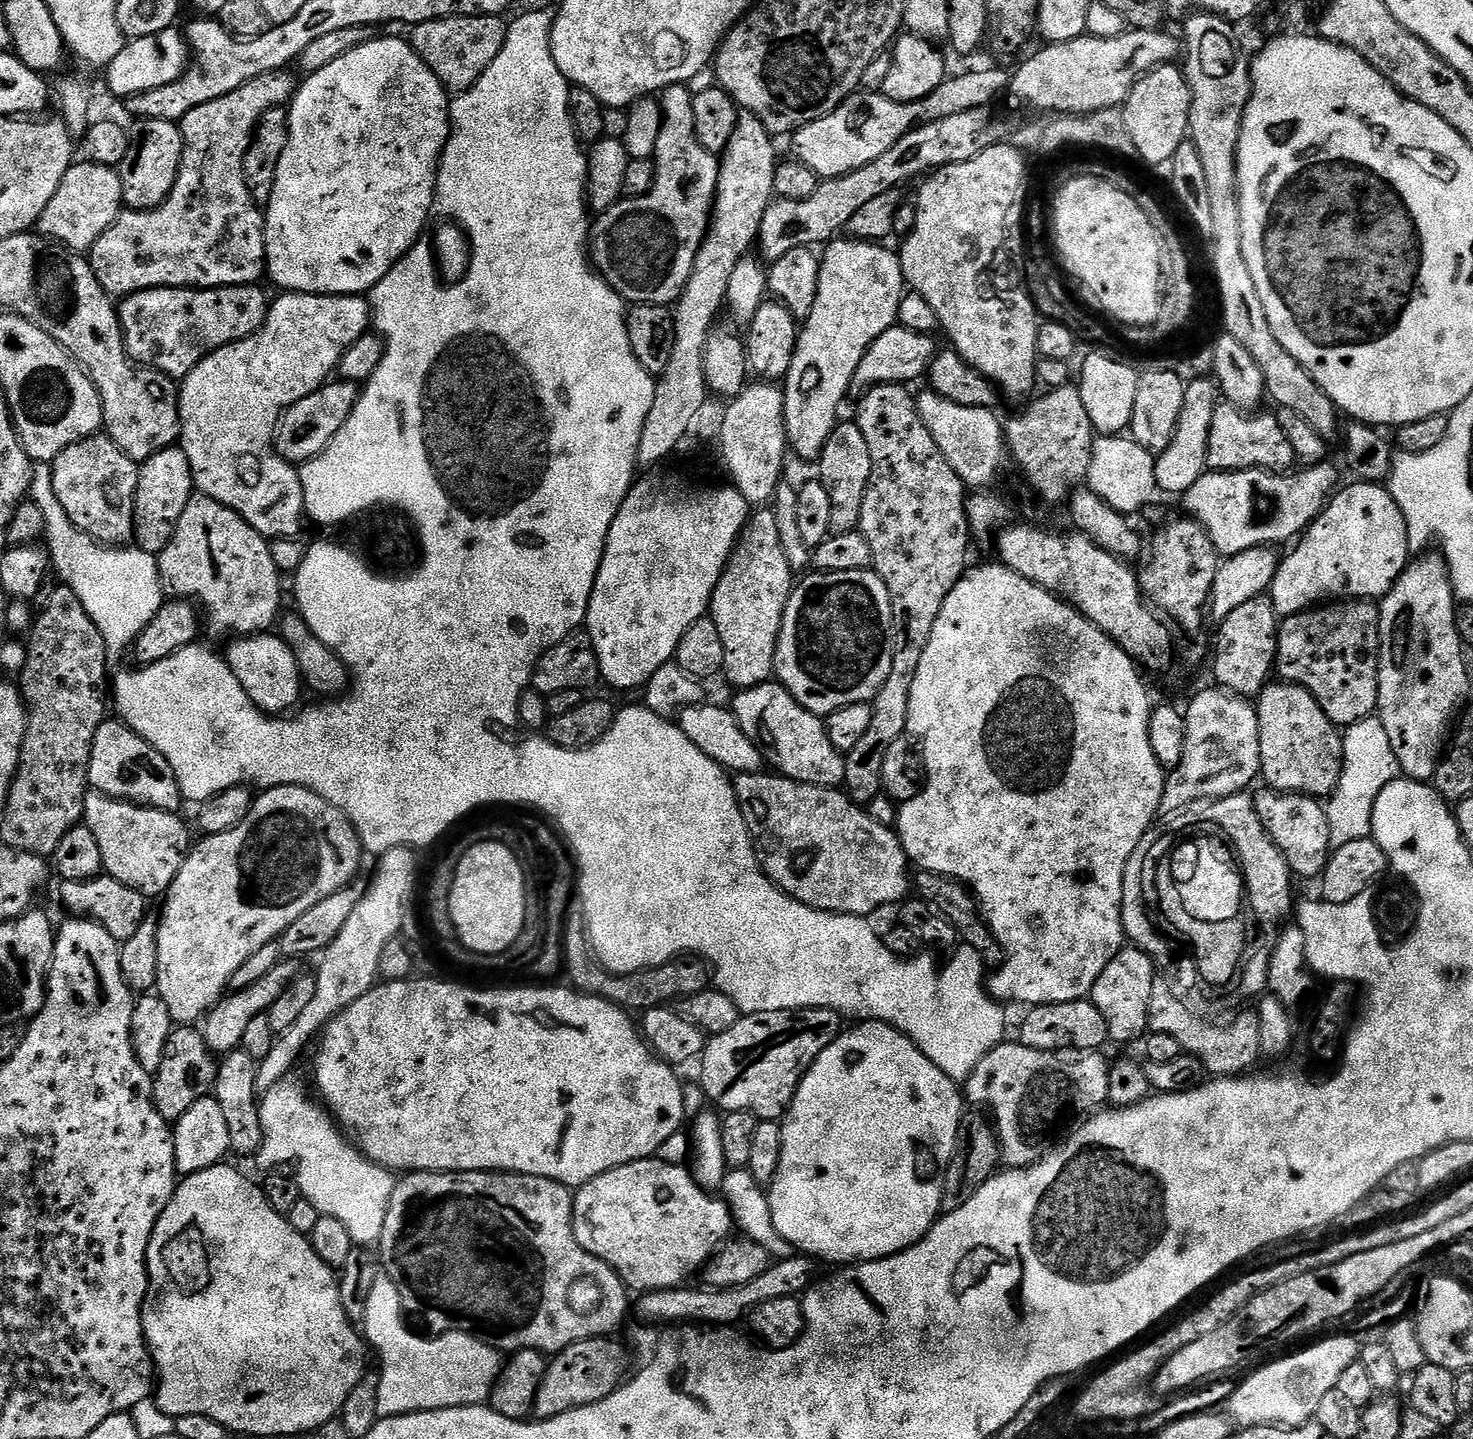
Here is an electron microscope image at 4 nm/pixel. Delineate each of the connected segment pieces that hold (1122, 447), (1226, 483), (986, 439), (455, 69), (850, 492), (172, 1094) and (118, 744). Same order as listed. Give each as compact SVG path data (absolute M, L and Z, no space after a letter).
M1097 435L1092 441L1086 484L1094 494L1098 494L1098 498L1102 498L1102 502L1106 502L1121 514L1140 512L1158 496L1156 456L1150 450L1146 450L1146 446L1138 446L1138 442L1133 440L1131 435Z
M1332 462L1313 464L1300 470L1304 472L1296 471L1292 470L1287 474L1277 474L1262 468L1247 468L1241 472L1205 471L1204 476L1198 478L1198 482L1194 482L1188 492L1183 493L1183 511L1208 531L1214 546L1224 558L1242 554L1251 548L1277 546L1276 544L1284 544L1292 539L1295 541L1324 511L1324 505L1338 488L1336 468Z
M931 390L916 396L916 409L958 478L962 478L972 490L992 486L996 475L1004 468L1004 456L1006 460L1006 428L995 416L997 413L990 408L958 406L958 402L950 402Z
M447 16L434 22L411 25L412 49L430 66L430 70L442 82L449 93L459 94L474 86L482 74L498 58L498 50L506 42L508 24L504 16Z
M855 422L837 423L830 434L826 446L820 451L818 461L820 484L830 494L830 533L837 536L859 529L862 514L862 498L866 498L868 479L872 463L870 462L870 446L866 446L866 438Z
M192 1026L173 1027L170 1038L166 1038L166 1050L162 1050L162 1064L158 1066L158 1070L152 1077L152 1101L158 1110L158 1114L162 1114L162 1118L169 1122L180 1120L182 1114L186 1114L186 1110L194 1102L209 1095L215 1089L217 1067L217 1057L206 1046L203 1031Z
M105 718L94 734L88 763L88 788L112 800L125 800L144 808L175 813L181 811L178 778L174 778L170 762L166 762L166 758L162 758L162 754L158 754L158 750L154 750L146 738L130 730L130 726L119 718Z

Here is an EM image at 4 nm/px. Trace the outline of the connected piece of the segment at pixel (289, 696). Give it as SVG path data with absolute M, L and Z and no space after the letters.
M279 634L242 636L233 639L231 643L228 652L226 651L228 665L234 678L242 682L242 690L246 690L254 706L258 706L261 712L284 714L301 703L299 700L302 677L298 670L298 662L294 662L290 646L286 646L286 642Z

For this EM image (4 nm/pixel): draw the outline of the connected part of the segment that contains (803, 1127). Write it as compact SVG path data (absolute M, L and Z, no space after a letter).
M865 1020L852 1027L856 1028L850 1029L849 1032L848 1029L841 1031L837 1040L830 1046L826 1046L826 1050L822 1050L822 1054L818 1054L818 1058L810 1066L808 1073L802 1078L802 1082L792 1099L791 1106L788 1107L788 1111L782 1117L782 1123L780 1124L782 1158L778 1162L778 1174L774 1177L770 1187L767 1189L768 1201L770 1202L770 1214L774 1214L774 1226L778 1229L778 1234L782 1234L782 1238L786 1238L797 1253L811 1256L817 1261L829 1260L830 1263L836 1264L832 1266L851 1266L853 1264L862 1264L866 1260L881 1260L887 1256L893 1256L902 1250L906 1250L911 1244L917 1244L931 1230L942 1212L940 1203L942 1202L942 1190L944 1189L944 1175L950 1166L952 1155L956 1152L956 1143L960 1137L960 1125L965 1119L964 1108L966 1109L966 1100L962 1095L961 1089L958 1087L957 1081L951 1080L946 1074L942 1074L942 1070L938 1070L938 1066L934 1066L934 1062L930 1062L930 1058L926 1058L926 1054L922 1054L922 1050L918 1050L918 1046L914 1046L914 1042L909 1036L902 1034L894 1026L883 1024L881 1020Z

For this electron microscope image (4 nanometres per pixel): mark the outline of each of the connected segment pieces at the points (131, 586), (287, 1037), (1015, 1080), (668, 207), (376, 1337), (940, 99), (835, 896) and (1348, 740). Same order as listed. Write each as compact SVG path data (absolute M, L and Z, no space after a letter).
M40 462L33 467L30 498L38 502L42 518L46 518L46 551L55 575L56 572L60 575L59 583L78 594L78 602L82 602L94 626L98 626L98 634L102 634L109 653L131 649L137 634L146 628L154 614L158 614L166 599L157 557L135 546L99 544L85 532L76 531L66 510L62 510L62 502L58 502L58 494L54 494L51 463Z
M394 847L377 857L374 874L365 887L349 921L342 926L334 942L321 953L318 970L315 969L314 997L301 1011L297 1021L276 1037L266 1054L266 1058L257 1063L255 1090L258 1094L268 1092L278 1081L285 1079L306 1044L338 1013L357 1001L362 994L375 987L380 971L382 951L390 941L397 939L404 924L406 902L416 878L417 853L408 847Z
M1005 1042L974 1066L962 1092L969 1105L992 1108L1000 1158L1008 1168L1029 1168L1045 1155L1052 1131L1063 1120L1071 1116L1087 1117L1108 1104L1110 1060L1104 1054L1100 1050L1080 1052L1076 1048L1047 1052L1019 1042Z
M683 84L664 89L659 97L662 130L658 134L654 157L654 186L645 196L621 199L610 210L599 213L590 228L588 255L595 271L619 294L621 301L632 306L675 305L708 233L720 160L698 142L694 130L693 95Z
M386 1274L377 1275L364 1308L362 1335L375 1351L376 1348L380 1351L378 1414L381 1418L407 1416L409 1412L437 1412L440 1408L480 1406L491 1397L492 1387L495 1386L496 1379L500 1376L502 1356L489 1344L484 1344L477 1336L468 1336L464 1332L445 1332L437 1335L435 1337L437 1340L427 1340L424 1336L415 1336L404 1325L406 1309L400 1305L398 1290L392 1279Z
M988 68L976 72L966 72L954 77L951 75L938 86L937 90L932 91L924 99L914 101L914 103L894 102L893 99L886 98L882 92L874 90L855 92L836 107L830 115L816 119L793 133L791 139L794 146L793 155L810 166L821 179L845 176L856 169L861 169L862 166L868 165L879 155L884 154L886 150L890 150L894 143L898 142L898 139L904 137L917 124L938 121L940 118L948 118L953 114L965 113L966 110L989 107L990 102L996 96L1003 91L1005 93L1010 87L1011 71L1009 69Z
M764 770L745 772L737 775L734 780L736 786L736 801L740 803L742 818L746 822L749 834L752 835L752 847L756 850L760 865L766 865L768 862L773 861L776 854L784 854L789 857L792 854L799 853L797 862L792 867L792 872L795 874L804 867L804 877L807 878L809 882L812 881L812 887L814 886L814 896L818 900L816 902L819 903L821 907L834 909L842 916L863 916L868 918L871 917L871 912L876 912L879 908L886 907L887 904L893 904L893 906L899 905L901 901L909 895L907 892L910 892L910 872L908 876L910 861L904 852L904 847L902 846L899 836L896 835L892 828L887 828L878 822L874 822L874 818L869 812L861 807L861 805L856 804L848 795L841 791L840 788L823 788L817 784L798 784L795 780L789 780L786 776L779 774L767 776L766 773L767 771Z
M1376 714L1347 725L1343 729L1344 761L1340 781L1326 800L1328 825L1330 826L1330 849L1335 850L1350 842L1367 840L1372 836L1372 815L1378 794L1401 775L1398 758L1390 746L1389 735Z

